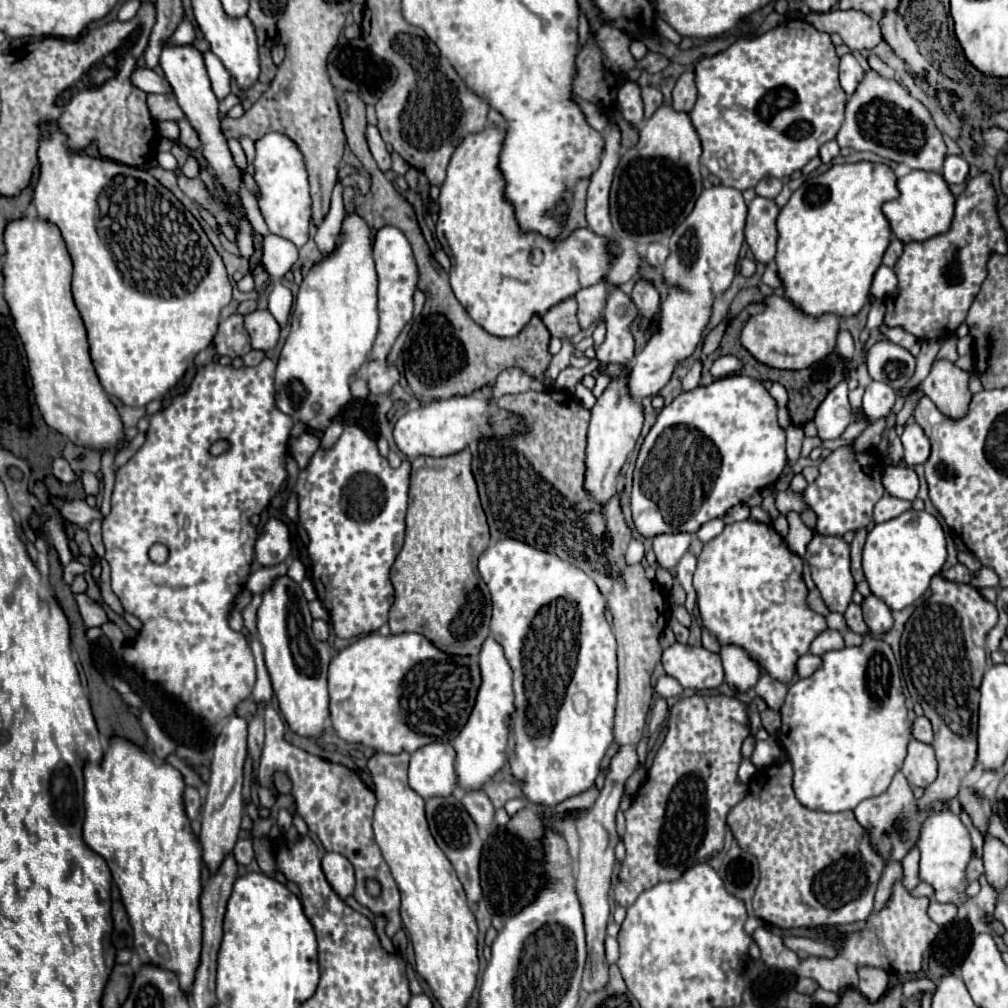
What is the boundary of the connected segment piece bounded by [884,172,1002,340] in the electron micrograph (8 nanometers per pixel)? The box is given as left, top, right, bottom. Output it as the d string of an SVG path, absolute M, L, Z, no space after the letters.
M980 172L970 178L964 192L956 198L950 230L924 242L904 244L904 252L894 264L898 288L892 306L886 306L884 324L902 326L918 340L948 338L966 320L968 308L986 278L990 250L990 228L1002 226L996 210L996 190L992 176Z

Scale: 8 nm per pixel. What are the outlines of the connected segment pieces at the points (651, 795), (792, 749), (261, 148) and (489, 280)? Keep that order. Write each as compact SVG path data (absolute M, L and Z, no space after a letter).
M700 696L678 700L668 718L668 732L658 748L654 762L648 770L646 784L636 792L634 802L624 812L626 832L622 842L626 846L626 858L620 866L618 884L614 888L616 904L628 908L636 898L656 886L658 882L668 882L680 878L694 864L714 858L724 846L726 834L726 816L732 806L736 806L748 792L746 784L738 780L738 764L742 760L740 746L744 738L750 736L750 720L746 706L734 696Z
M864 636L864 644L856 648L832 650L822 656L824 664L808 678L800 678L788 688L788 696L780 708L782 728L780 744L792 764L792 788L802 806L816 812L854 810L862 800L880 796L892 776L902 768L910 736L908 710L900 684L900 668L890 646L882 638Z
M270 132L256 140L256 156L254 156L254 180L258 208L268 230L276 236L290 240L294 246L304 246L308 242L308 228L310 228L310 214L312 214L312 200L308 190L308 172L304 164L304 156L298 146L284 134Z
M488 124L482 132L468 134L468 136L460 142L460 146L454 150L452 160L450 160L450 164L448 164L448 176L446 176L444 184L440 186L440 195L438 198L439 212L435 227L436 234L442 232L444 238L446 238L444 250L446 250L446 254L450 256L450 262L452 262L449 279L450 286L452 290L454 290L456 298L460 300L460 304L466 308L466 312L470 314L470 318L472 318L476 324L480 324L486 332L490 332L490 334L494 334L494 336L502 336L502 338L506 338L506 336L516 336L518 330L522 330L522 326L526 326L526 322L528 322L534 314L542 316L550 306L562 302L562 300L568 298L568 296L574 296L580 288L586 288L586 286L592 286L592 284L600 282L600 280L608 274L608 270L612 268L614 258L616 258L616 256L612 256L612 252L610 252L610 240L604 238L604 236L600 236L600 234L596 234L596 232L592 232L590 228L576 228L576 230L572 230L572 234L566 236L566 238L546 238L546 236L542 236L542 234L538 234L538 232L524 232L524 230L518 226L518 220L516 220L516 214L514 214L514 206L506 200L506 194L504 194L506 182L504 182L502 172L500 172L500 168L498 168L498 160L500 160L500 150L502 150L504 138L506 138L506 130L504 130L504 128L498 128L498 126L494 126L494 124Z

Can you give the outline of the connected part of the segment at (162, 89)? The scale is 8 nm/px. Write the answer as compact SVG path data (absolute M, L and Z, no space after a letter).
M136 68L132 74L132 82L134 82L134 86L138 86L144 92L154 92L154 94L170 94L172 92L168 82L162 76L158 76L154 70L146 70L146 68L138 70Z

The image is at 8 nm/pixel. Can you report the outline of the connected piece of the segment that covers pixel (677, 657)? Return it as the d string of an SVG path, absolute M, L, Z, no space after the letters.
M674 643L662 654L662 666L668 676L676 678L684 688L710 690L724 682L724 670L718 654L702 646Z

